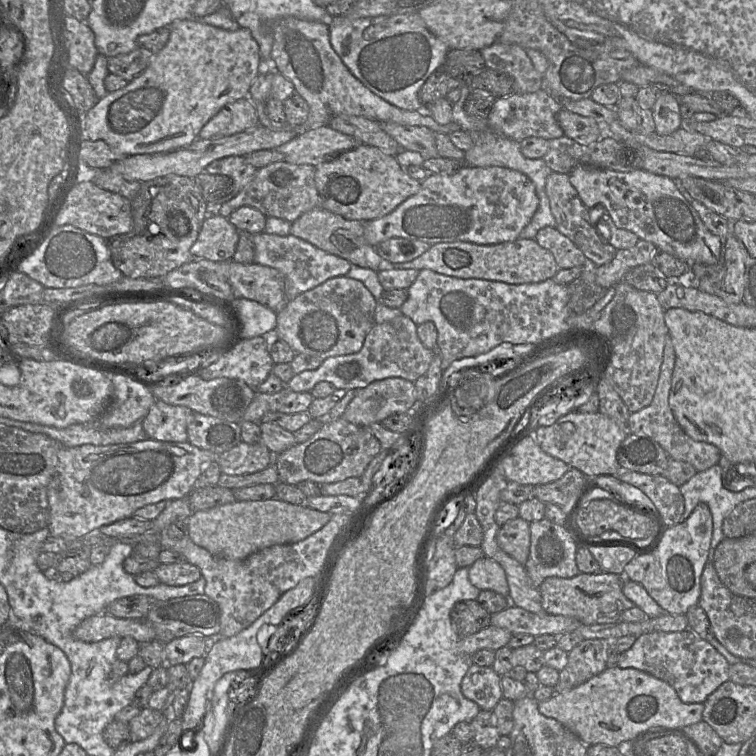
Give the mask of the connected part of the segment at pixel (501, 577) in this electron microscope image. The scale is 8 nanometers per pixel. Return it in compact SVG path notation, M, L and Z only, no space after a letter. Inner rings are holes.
M489 557L478 559L469 567L469 580L480 590L492 590L509 597L509 586L503 567Z

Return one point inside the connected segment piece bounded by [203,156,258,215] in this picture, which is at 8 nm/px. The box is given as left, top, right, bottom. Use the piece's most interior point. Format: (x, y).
(237, 168)

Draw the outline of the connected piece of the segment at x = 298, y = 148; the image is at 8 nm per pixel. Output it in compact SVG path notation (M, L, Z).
M326 125L300 132L295 138L275 149L284 155L284 160L288 163L309 164L316 167L336 154L357 145L353 137Z

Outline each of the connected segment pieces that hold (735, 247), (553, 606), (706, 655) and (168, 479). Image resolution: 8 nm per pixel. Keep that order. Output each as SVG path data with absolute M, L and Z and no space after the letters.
M732 231L714 265L694 264L677 281L688 288L698 288L716 295L728 303L743 302L745 289L745 265L739 242Z
M580 572L571 578L547 577L538 588L542 607L548 614L572 617L582 625L619 622L622 613L635 606L623 593L625 579L623 575L608 572L599 574Z
M686 629L641 634L628 650L619 654L617 666L635 668L667 682L684 703L704 703L711 693L729 680L730 664L709 641Z
M146 439L131 443L62 447L57 453L56 465L47 487L50 512L47 528L50 536L84 537L91 532L98 533L99 527L129 518L143 506L188 496L196 487L196 480L203 468L215 460L215 453L200 449L188 441Z

